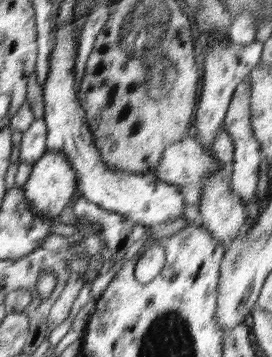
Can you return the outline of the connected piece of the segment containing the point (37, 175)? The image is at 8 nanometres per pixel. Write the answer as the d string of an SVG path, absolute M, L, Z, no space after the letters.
M62 152L43 153L34 163L22 186L30 208L40 217L50 218L62 213L76 191L75 168Z

